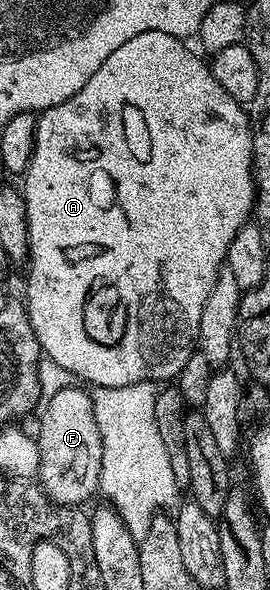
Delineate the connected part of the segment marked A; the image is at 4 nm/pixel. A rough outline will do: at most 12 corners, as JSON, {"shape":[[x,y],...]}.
{"shape":[[136,34],[38,116],[24,303],[170,382],[254,210],[247,109]]}

